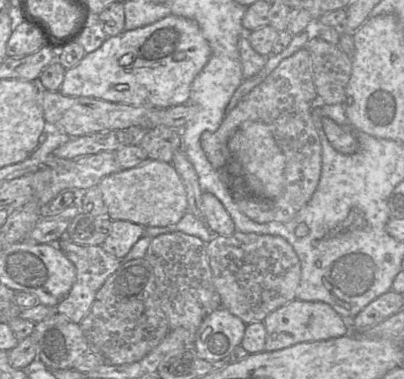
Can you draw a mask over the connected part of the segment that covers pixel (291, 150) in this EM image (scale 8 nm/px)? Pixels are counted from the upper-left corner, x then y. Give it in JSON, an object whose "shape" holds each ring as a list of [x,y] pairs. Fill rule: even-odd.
{"shape":[[[303,47],[283,59],[260,84],[226,114],[216,131],[205,131],[201,134],[200,145],[207,159],[220,173],[238,208],[251,220],[258,223],[288,222],[313,196],[322,168],[322,146],[312,119],[312,109],[317,101],[319,100],[312,77],[311,56],[308,49]],[[248,121],[259,121],[268,125],[285,156],[285,186],[281,195],[276,198],[262,198],[248,191],[242,167],[228,149],[230,137]]]}

